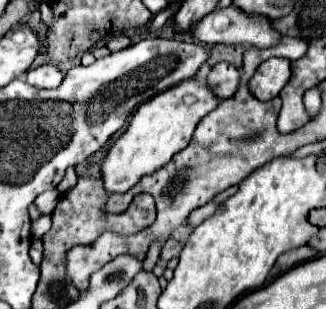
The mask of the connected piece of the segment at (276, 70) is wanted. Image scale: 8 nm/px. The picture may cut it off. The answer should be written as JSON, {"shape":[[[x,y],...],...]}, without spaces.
{"shape":[[[272,57],[264,61],[250,79],[250,91],[254,93],[256,99],[270,101],[284,89],[290,75],[292,75],[292,61],[284,57]]]}

